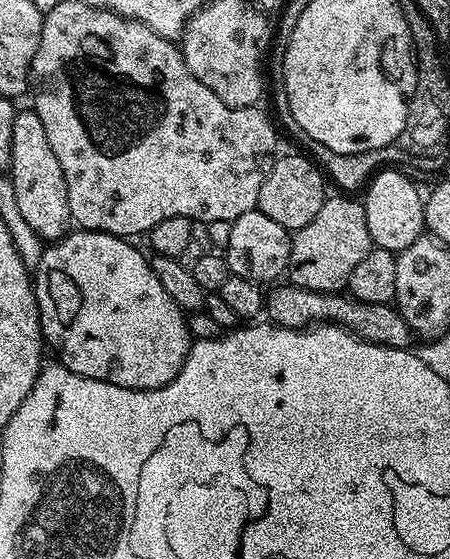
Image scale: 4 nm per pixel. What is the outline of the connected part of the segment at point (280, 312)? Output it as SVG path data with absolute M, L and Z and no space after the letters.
M285 283L285 288L273 287L266 296L266 316L274 324L283 328L307 328L318 324L339 324L371 344L385 344L391 348L413 347L414 333L411 326L402 318L392 304L367 304L361 300L349 299L347 295L334 292L315 292L297 288L295 284Z

